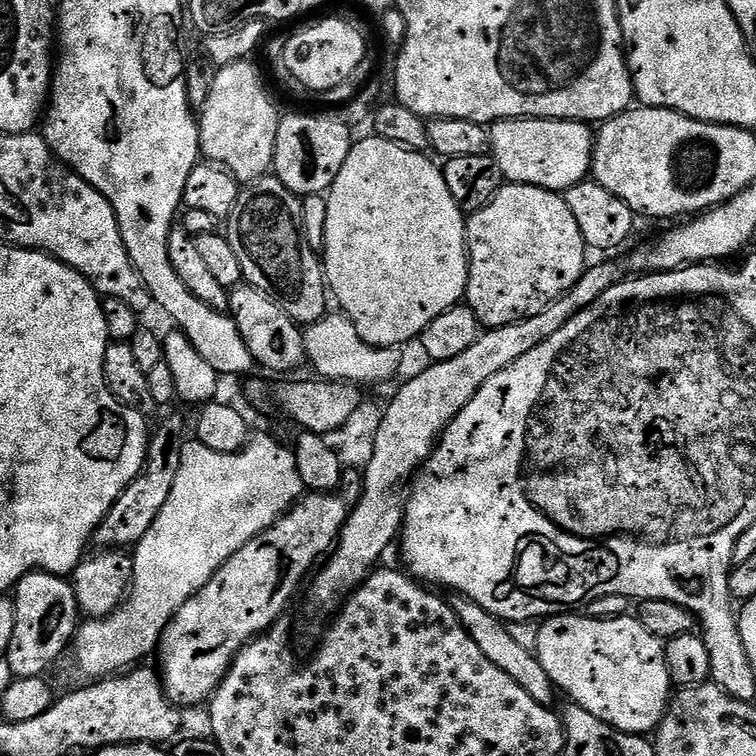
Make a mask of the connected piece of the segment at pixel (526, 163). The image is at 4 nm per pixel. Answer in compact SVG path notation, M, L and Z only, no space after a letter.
M498 120L491 125L491 155L502 166L505 181L529 184L561 194L589 179L594 132L578 120Z

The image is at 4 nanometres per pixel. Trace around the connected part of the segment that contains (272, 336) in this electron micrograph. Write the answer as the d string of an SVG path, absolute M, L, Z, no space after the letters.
M241 286L231 293L230 315L250 350L253 361L272 372L292 372L306 360L304 333L266 294L251 286Z

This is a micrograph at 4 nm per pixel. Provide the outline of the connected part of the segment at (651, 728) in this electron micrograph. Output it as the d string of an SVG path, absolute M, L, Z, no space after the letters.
M569 614L567 616L554 616L545 619L539 625L540 633L536 636L536 645L534 651L538 659L542 662L542 670L546 670L546 674L550 674L552 683L556 685L561 693L564 692L569 697L571 703L578 705L582 710L586 710L590 714L594 714L594 718L598 718L602 722L606 722L611 728L616 728L619 732L630 732L633 736L644 736L645 734L655 733L664 720L664 713L668 711L670 697L674 692L674 685L668 667L666 666L666 658L664 657L665 641L658 639L654 634L650 634L650 630L646 630L646 626L642 626L639 619L635 615L613 616L611 620L597 620L595 616L587 614Z

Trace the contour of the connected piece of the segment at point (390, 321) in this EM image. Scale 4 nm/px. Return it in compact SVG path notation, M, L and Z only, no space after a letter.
M369 135L369 140L357 139L352 145L346 162L342 162L342 170L338 170L338 178L326 193L328 209L326 210L326 238L322 249L324 279L331 295L340 303L339 311L351 320L358 334L368 344L379 348L394 348L419 338L438 318L438 314L446 314L446 310L457 307L468 294L468 237L466 235L466 216L460 211L458 202L450 198L450 189L446 186L441 165L423 152L411 152L401 144L389 140L381 140L379 136Z

